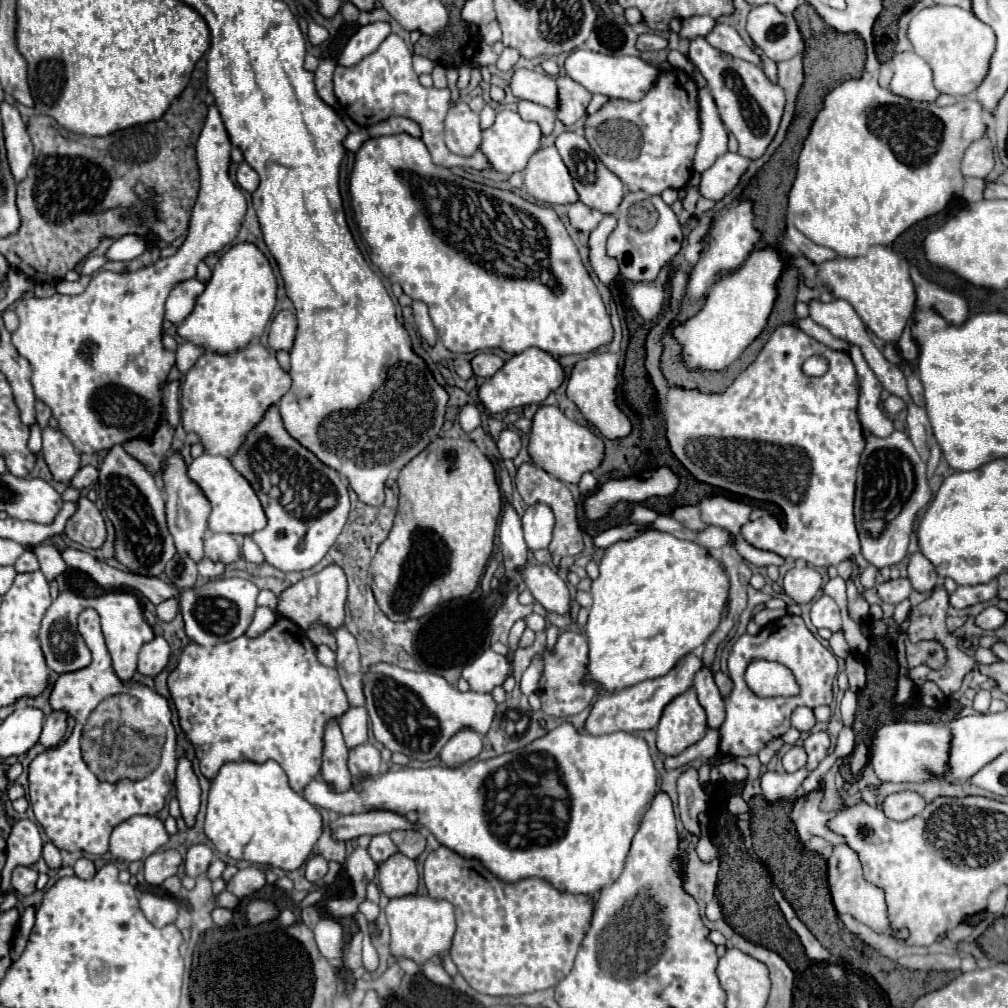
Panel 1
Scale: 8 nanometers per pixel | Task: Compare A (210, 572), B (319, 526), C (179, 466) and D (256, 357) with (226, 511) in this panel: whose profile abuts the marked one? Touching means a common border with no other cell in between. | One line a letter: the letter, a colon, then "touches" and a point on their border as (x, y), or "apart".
A: apart
B: touches (255, 494)
C: touches (196, 486)
D: touches (216, 454)

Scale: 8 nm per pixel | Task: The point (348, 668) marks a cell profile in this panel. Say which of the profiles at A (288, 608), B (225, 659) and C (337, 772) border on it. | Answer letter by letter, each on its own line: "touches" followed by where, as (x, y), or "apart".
A: touches (333, 626)
B: touches (341, 687)
C: apart

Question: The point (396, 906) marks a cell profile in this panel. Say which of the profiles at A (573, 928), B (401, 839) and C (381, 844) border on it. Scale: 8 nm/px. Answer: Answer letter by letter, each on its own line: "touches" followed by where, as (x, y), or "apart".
A: touches (454, 915)
B: apart
C: apart

